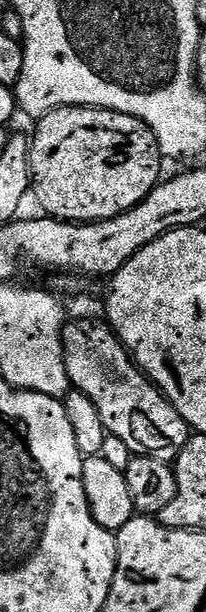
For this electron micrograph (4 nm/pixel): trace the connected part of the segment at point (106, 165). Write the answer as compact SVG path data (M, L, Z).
M57 108L47 116L37 121L38 129L32 132L30 141L30 179L32 181L32 196L38 199L38 204L43 208L47 217L56 220L69 220L71 224L94 224L98 220L111 220L128 210L132 210L147 196L156 185L160 183L163 175L162 163L164 157L158 149L158 138L143 120L129 116L123 112L109 112L106 108Z

